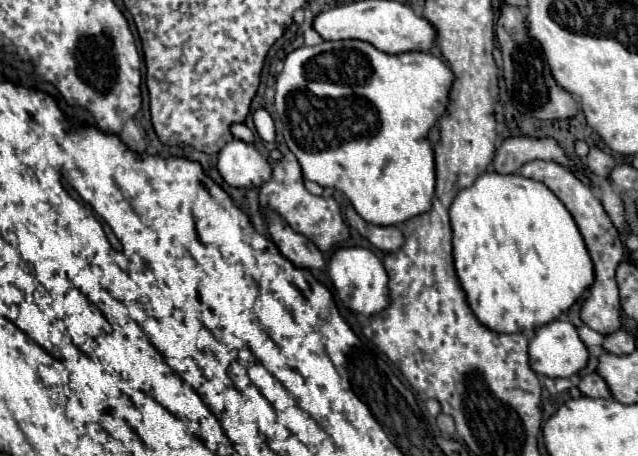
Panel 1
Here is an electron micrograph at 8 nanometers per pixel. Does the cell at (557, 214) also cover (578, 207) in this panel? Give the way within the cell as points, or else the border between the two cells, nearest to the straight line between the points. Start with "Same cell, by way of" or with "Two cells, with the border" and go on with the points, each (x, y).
Two cells, with the border (549, 188), (562, 201), (562, 204), (566, 206), (568, 212), (572, 214), (572, 218), (576, 221), (578, 230), (582, 235)

